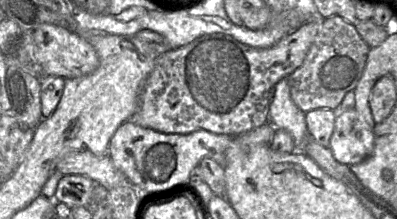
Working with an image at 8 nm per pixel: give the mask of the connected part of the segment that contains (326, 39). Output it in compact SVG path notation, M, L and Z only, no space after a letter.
M339 16L321 20L320 30L315 37L303 64L288 76L290 95L293 102L303 111L314 109L336 109L349 91L353 91L364 71L370 47L361 38L351 23Z

